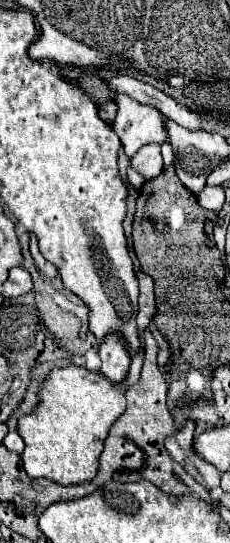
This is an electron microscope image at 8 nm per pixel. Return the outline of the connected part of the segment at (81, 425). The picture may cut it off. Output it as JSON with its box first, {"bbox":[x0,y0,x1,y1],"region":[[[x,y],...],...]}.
{"bbox":[17,349,144,485],"region":[[[142,349],[132,357],[125,385],[107,381],[103,375],[75,365],[55,367],[49,373],[39,391],[41,403],[31,415],[19,417],[17,423],[17,431],[25,441],[21,459],[29,477],[45,477],[59,485],[81,485],[95,477],[103,443],[111,425],[127,409],[125,391],[138,382],[144,355]]]}

